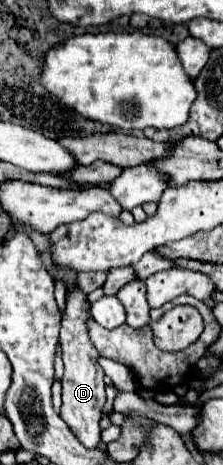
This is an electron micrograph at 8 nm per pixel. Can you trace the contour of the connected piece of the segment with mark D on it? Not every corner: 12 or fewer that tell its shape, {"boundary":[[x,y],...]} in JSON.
{"boundary":[[69,289],[61,317],[61,417],[87,447],[107,401],[87,335],[89,303]]}

